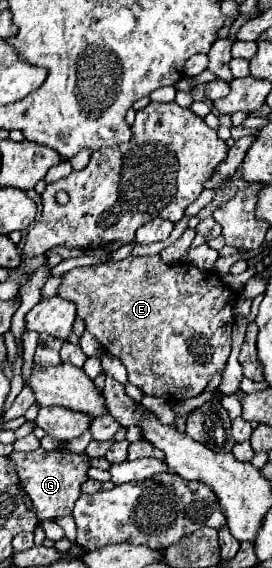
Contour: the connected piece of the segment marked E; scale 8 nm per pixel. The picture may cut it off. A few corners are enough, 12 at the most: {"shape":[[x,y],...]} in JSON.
{"shape":[[160,256],[58,296],[128,382],[180,402],[224,370],[238,294]]}

